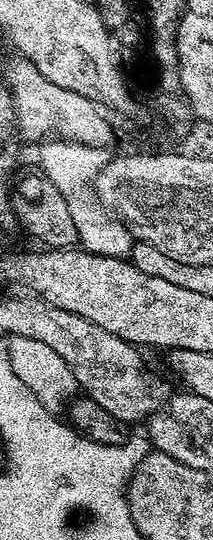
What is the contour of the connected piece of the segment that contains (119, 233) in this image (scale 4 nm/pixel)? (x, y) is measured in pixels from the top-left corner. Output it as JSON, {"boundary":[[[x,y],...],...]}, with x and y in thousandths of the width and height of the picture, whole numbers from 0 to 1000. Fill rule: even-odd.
{"boundary":[[[296,259],[211,261],[183,278],[183,313],[239,333],[254,348],[272,348],[272,356],[291,356],[291,363],[329,385],[329,400],[347,400],[347,422],[366,422],[371,454],[460,474],[601,478],[629,454],[615,430],[559,404],[531,400],[469,376],[469,369],[451,365],[446,350],[432,346],[488,306],[507,302],[512,280],[465,270],[390,270],[362,263]]]}

